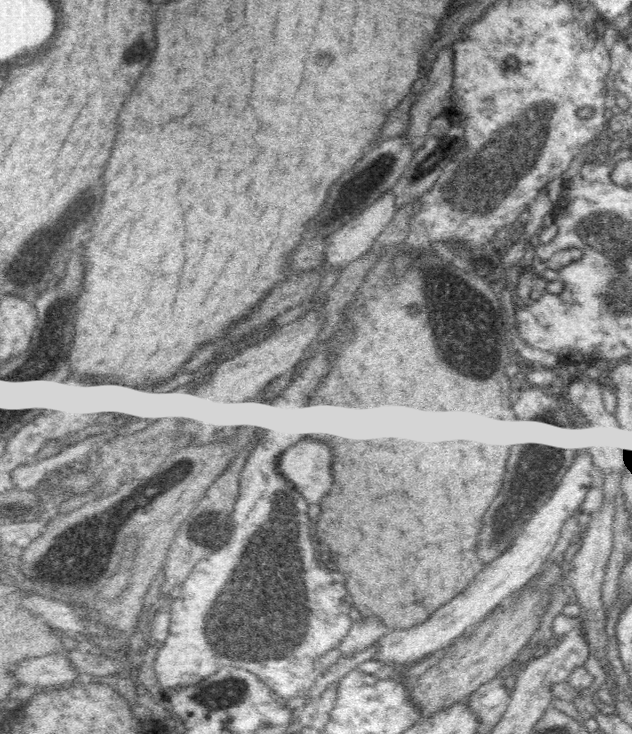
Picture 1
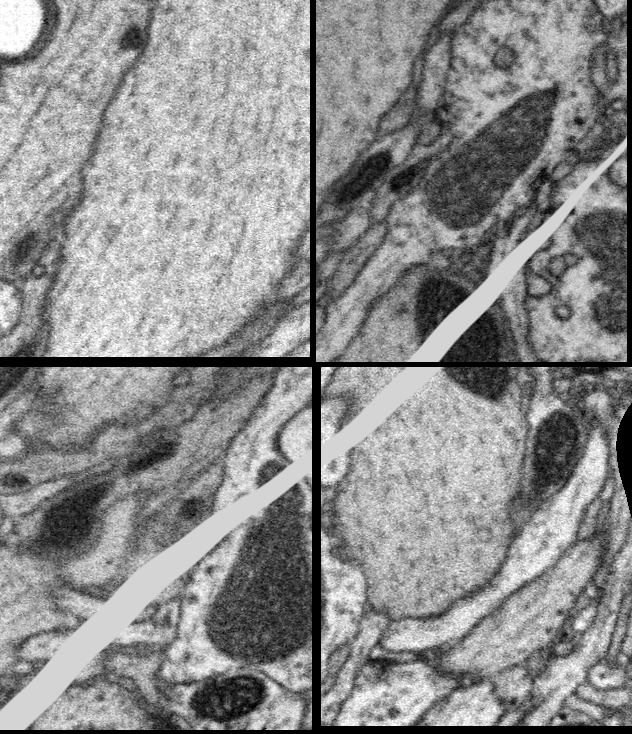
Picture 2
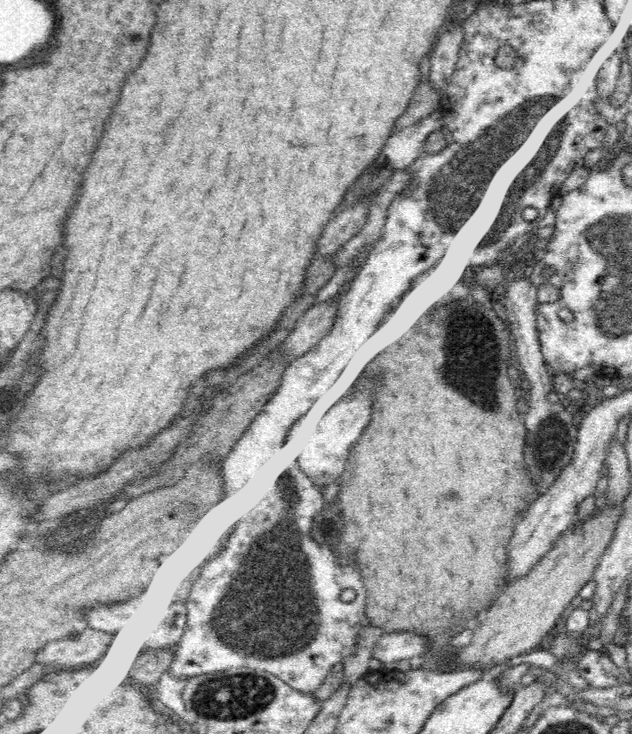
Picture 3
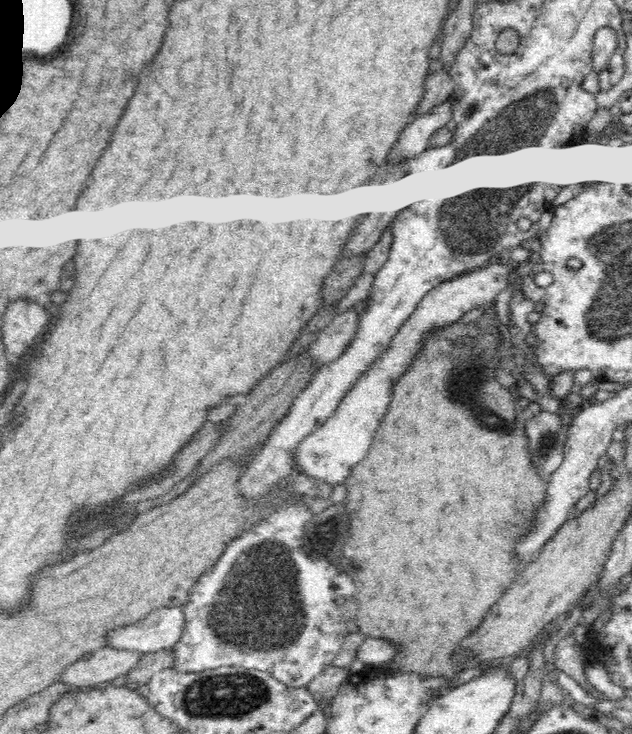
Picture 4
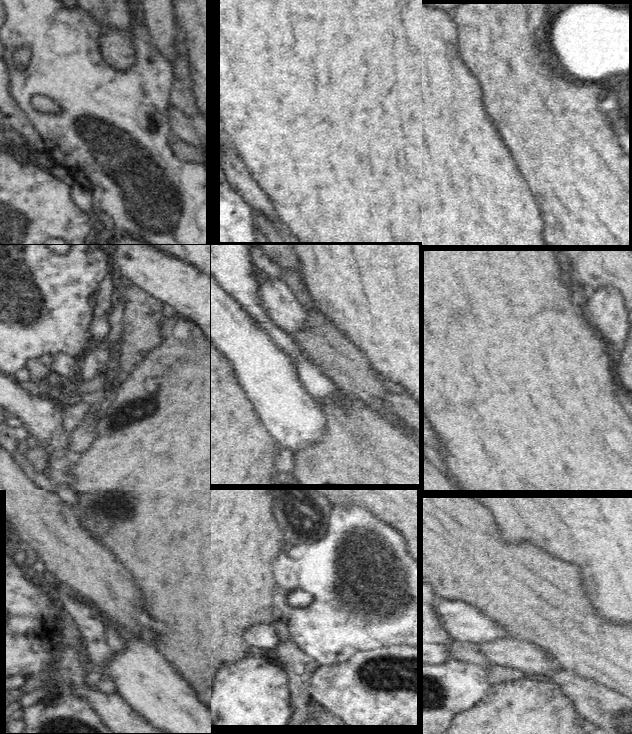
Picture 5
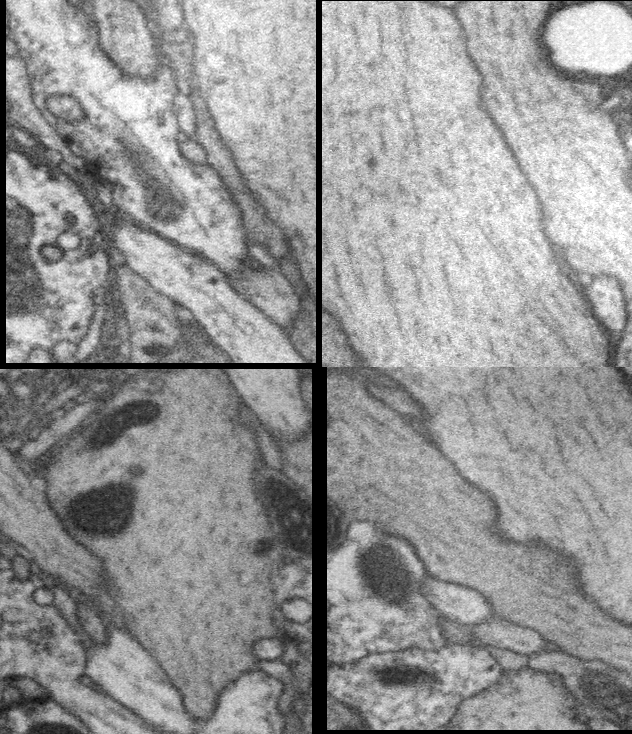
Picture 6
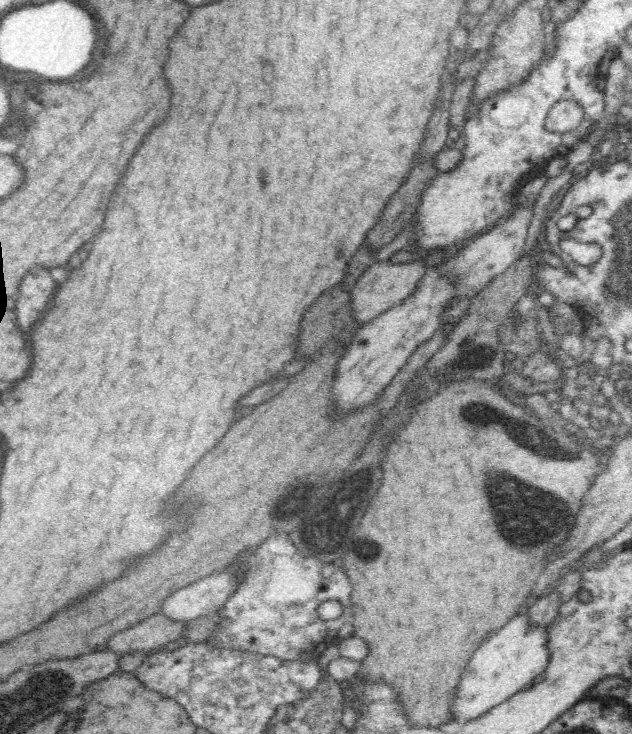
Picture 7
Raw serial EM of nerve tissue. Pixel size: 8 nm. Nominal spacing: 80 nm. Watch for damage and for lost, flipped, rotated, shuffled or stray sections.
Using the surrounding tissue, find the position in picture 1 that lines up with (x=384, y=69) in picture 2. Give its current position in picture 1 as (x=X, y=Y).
(x=395, y=64)

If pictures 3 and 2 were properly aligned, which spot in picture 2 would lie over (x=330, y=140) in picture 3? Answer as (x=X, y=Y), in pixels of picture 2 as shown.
(x=327, y=136)

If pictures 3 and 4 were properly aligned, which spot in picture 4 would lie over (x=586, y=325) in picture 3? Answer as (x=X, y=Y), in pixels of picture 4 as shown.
(x=580, y=333)

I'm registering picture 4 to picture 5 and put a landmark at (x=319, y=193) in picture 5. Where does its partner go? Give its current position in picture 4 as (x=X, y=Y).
(x=319, y=186)

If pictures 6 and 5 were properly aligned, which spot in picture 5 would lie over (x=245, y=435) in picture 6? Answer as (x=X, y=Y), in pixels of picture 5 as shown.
(x=247, y=428)

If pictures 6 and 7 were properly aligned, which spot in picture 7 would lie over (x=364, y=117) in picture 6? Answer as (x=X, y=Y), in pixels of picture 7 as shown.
(x=272, y=117)

